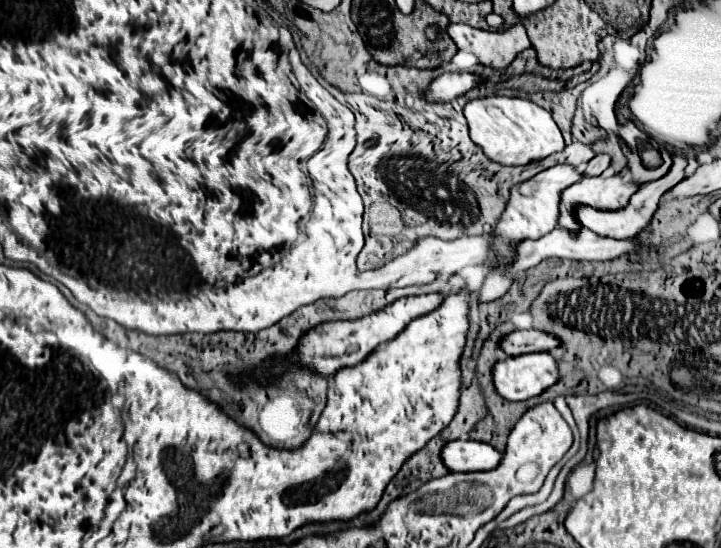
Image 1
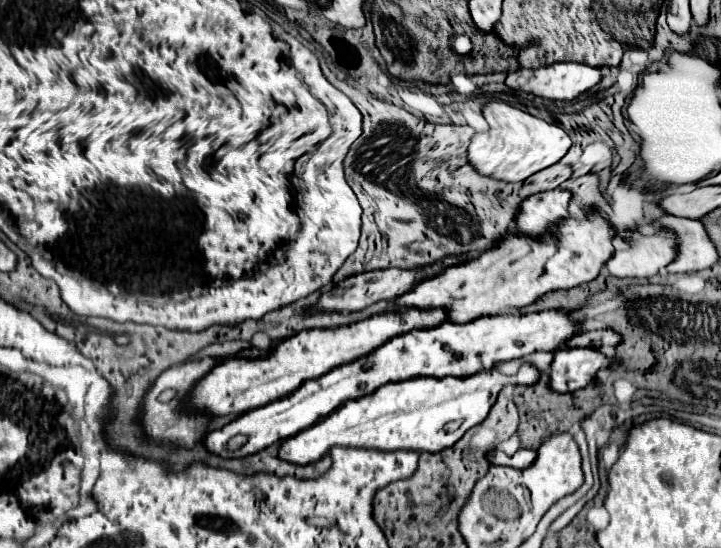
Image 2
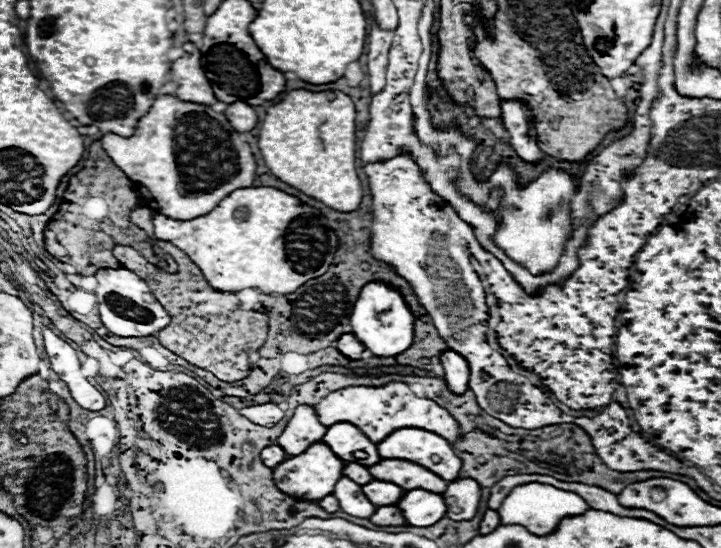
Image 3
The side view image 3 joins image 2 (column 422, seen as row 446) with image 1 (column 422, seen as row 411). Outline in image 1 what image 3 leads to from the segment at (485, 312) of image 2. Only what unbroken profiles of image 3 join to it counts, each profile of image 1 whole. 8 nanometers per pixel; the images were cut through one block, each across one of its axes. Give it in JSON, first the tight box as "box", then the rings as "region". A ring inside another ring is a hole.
{"box":[292,294,442,376],"region":[[[428,294],[428,296],[408,296],[408,298],[400,298],[398,302],[390,304],[390,308],[378,312],[378,314],[370,314],[366,318],[358,318],[358,320],[338,320],[338,322],[326,322],[316,326],[314,330],[310,330],[302,342],[300,348],[296,350],[296,354],[292,356],[292,360],[300,360],[302,364],[308,364],[310,368],[314,368],[320,374],[332,376],[338,368],[342,366],[352,366],[356,362],[362,362],[362,358],[366,358],[370,354],[370,350],[374,350],[378,344],[388,342],[390,338],[394,338],[398,332],[402,332],[410,320],[432,312],[438,304],[442,302],[440,294]]]}

